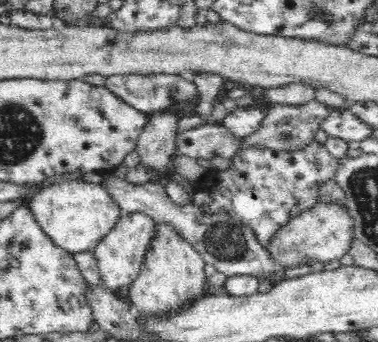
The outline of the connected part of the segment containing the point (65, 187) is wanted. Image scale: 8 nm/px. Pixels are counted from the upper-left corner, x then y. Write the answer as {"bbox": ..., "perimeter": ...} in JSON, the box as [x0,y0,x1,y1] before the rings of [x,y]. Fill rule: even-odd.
{"bbox":[27,181,121,253],"perimeter":[[[63,181],[40,187],[27,200],[28,210],[39,228],[55,246],[70,253],[92,251],[113,228],[121,214],[101,183]]]}

